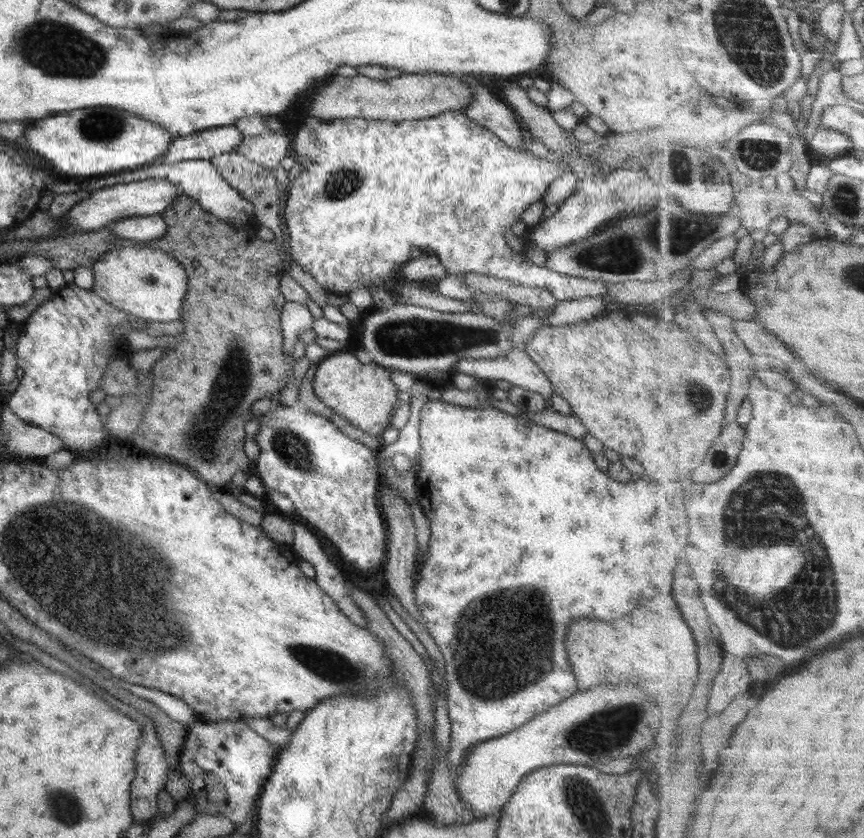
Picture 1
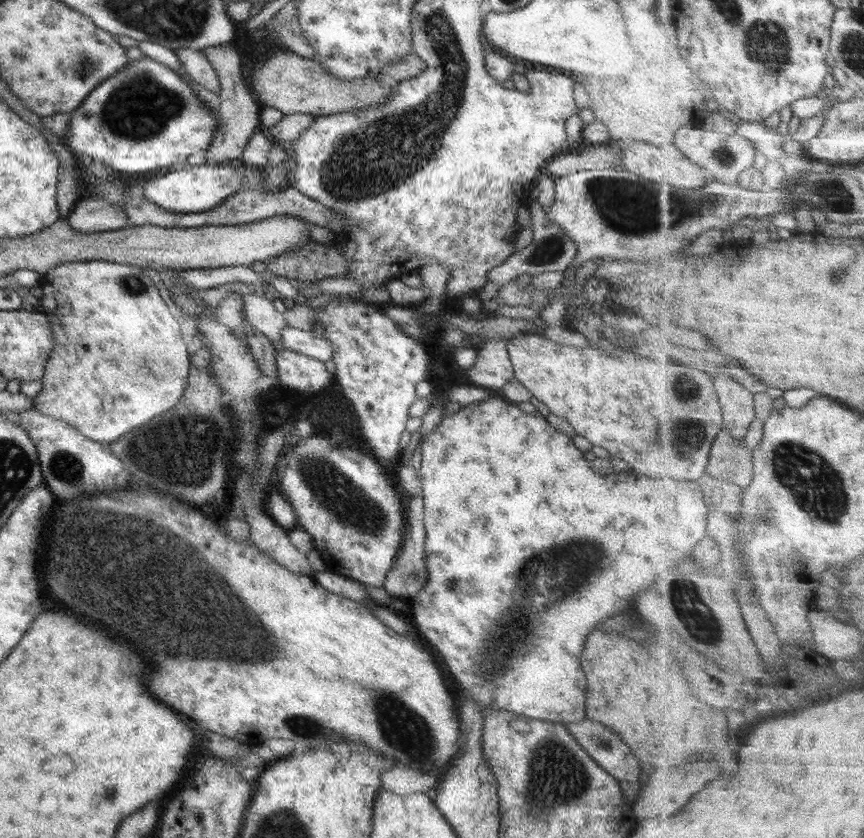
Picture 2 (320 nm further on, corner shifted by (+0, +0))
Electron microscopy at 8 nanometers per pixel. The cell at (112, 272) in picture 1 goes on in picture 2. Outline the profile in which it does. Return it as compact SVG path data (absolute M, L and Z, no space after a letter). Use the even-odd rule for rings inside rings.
M90 261L90 262L67 262L55 264L47 274L43 275L43 280L39 284L43 289L43 294L39 298L39 312L47 318L49 329L51 329L52 343L48 357L43 363L43 376L40 378L41 388L33 398L33 405L30 406L37 412L50 416L55 420L62 420L72 426L79 434L87 440L98 442L103 445L109 444L116 438L122 436L136 426L145 425L155 416L173 408L177 405L183 395L183 390L187 386L189 359L185 351L185 342L179 331L180 322L171 317L165 302L161 300L157 288L153 282L142 274L141 268L134 265L123 265L115 262Z

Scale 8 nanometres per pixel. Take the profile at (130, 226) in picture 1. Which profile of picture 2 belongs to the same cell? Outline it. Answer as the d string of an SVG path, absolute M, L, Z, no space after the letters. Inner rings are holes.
M88 197L77 199L65 219L73 230L81 233L112 231L129 226L123 209Z

